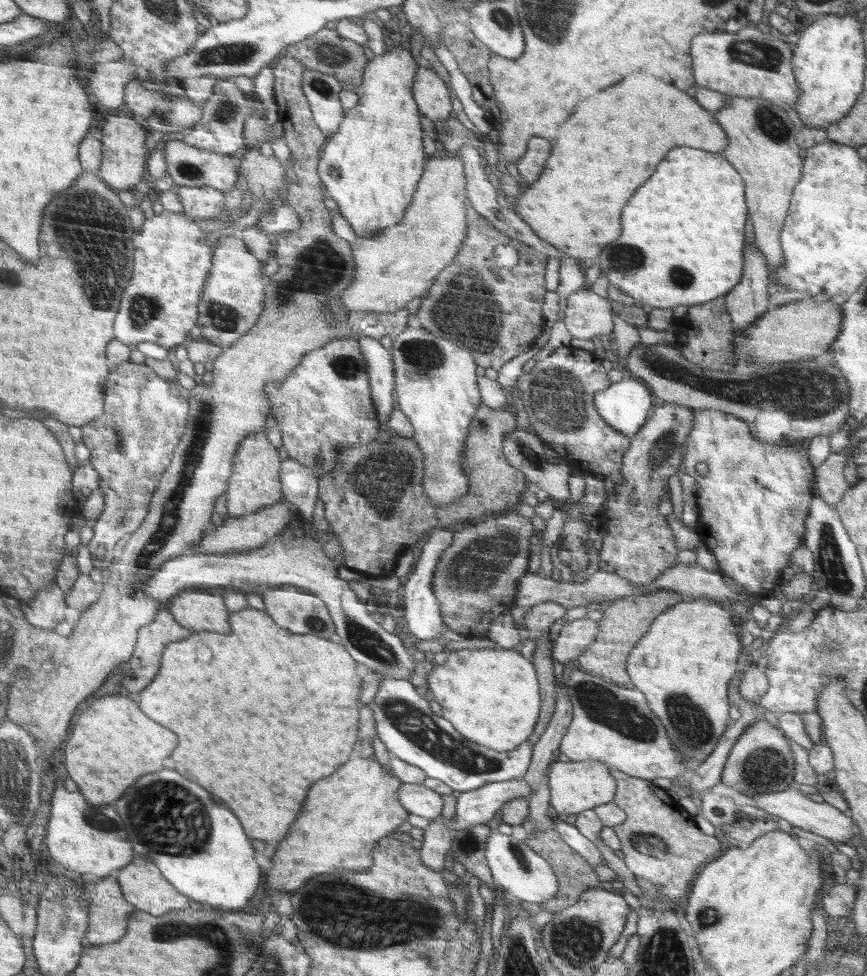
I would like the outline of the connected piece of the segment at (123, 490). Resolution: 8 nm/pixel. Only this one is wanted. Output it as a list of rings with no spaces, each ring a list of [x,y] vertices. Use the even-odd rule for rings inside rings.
[[[128,361],[122,367],[113,368],[107,385],[107,409],[100,418],[83,427],[83,442],[90,448],[90,462],[101,474],[101,489],[104,491],[107,507],[104,514],[93,523],[95,535],[88,545],[94,566],[107,572],[118,555],[118,542],[130,537],[147,520],[151,504],[159,490],[165,473],[172,465],[177,446],[188,428],[191,390],[184,388],[176,380],[162,378],[147,364]]]

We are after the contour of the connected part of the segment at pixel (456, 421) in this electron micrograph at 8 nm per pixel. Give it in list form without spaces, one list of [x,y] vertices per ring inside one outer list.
[[[407,327],[393,342],[390,351],[395,367],[395,391],[400,410],[412,423],[412,437],[425,456],[424,490],[435,505],[444,506],[463,497],[472,485],[461,462],[470,424],[479,410],[478,366],[470,351],[430,334],[424,327]]]

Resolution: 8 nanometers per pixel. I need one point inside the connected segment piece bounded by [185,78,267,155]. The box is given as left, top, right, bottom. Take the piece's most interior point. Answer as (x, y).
(221, 129)

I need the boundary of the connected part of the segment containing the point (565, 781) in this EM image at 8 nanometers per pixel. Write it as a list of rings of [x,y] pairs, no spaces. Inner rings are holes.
[[[562,759],[553,761],[549,768],[548,784],[549,806],[560,817],[569,814],[580,814],[586,810],[593,810],[595,806],[603,805],[615,798],[618,783],[607,764],[599,760],[572,761]]]

